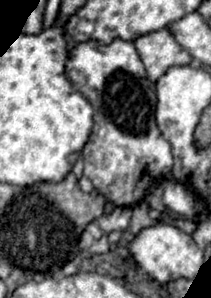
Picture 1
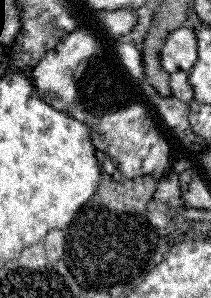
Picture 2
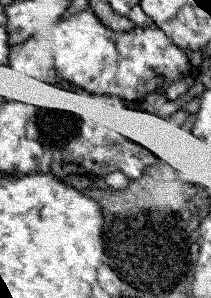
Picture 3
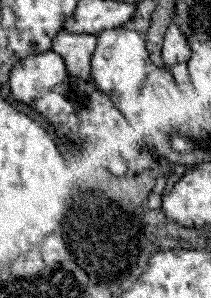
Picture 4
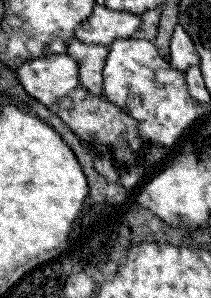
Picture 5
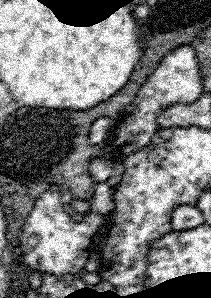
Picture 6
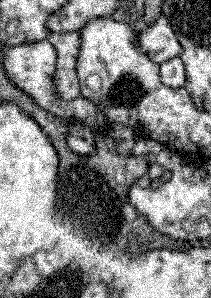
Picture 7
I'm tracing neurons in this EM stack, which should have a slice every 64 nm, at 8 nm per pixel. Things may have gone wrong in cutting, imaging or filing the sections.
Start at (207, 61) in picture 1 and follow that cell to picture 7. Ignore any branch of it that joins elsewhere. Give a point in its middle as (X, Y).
(81, 9)

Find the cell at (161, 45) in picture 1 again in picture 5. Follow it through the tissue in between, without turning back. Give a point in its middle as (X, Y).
(91, 59)

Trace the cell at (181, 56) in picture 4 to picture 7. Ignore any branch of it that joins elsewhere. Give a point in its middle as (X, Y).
(158, 41)

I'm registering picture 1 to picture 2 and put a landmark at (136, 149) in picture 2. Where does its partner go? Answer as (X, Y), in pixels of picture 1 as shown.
(112, 167)

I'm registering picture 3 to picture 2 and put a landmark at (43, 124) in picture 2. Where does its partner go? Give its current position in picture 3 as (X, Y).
(32, 196)

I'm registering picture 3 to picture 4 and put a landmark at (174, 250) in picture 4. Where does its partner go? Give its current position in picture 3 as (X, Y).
(210, 213)

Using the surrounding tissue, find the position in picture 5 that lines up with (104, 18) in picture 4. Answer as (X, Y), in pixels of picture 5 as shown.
(119, 29)

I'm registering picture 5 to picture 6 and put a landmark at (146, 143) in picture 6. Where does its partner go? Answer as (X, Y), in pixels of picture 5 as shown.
(116, 117)

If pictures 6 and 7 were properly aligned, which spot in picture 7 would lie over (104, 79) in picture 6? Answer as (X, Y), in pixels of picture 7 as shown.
(31, 140)

